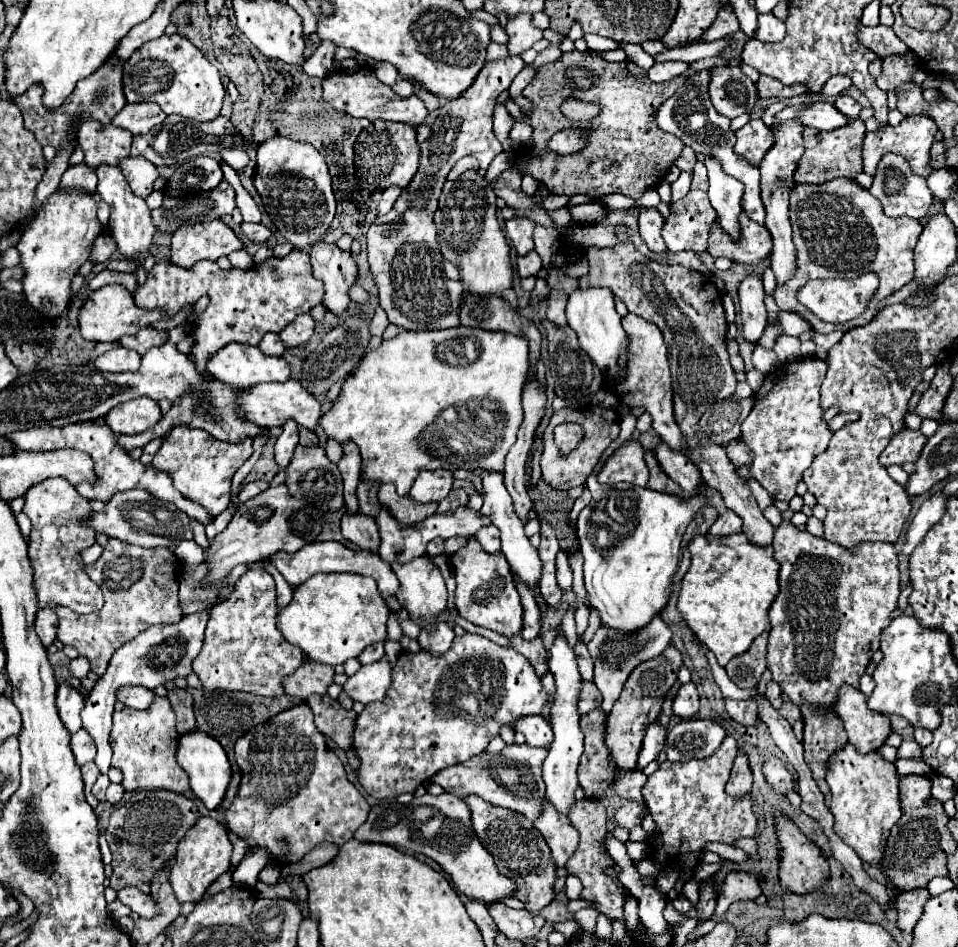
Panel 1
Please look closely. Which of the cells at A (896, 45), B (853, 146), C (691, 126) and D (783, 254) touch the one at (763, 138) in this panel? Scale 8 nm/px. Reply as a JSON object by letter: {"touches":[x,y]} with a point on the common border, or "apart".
{"A":"apart","B":"apart","C":{"touches":[741,155]},"D":{"touches":[769,149]}}

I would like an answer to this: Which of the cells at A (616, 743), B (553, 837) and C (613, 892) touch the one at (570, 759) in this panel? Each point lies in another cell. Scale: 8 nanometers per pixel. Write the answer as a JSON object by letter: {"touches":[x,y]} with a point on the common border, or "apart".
{"A":"apart","B":{"touches":[556,807]},"C":{"touches":[571,807]}}

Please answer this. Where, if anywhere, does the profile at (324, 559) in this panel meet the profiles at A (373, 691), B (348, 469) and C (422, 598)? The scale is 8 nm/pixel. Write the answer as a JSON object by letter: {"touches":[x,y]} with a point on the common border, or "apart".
{"A":"apart","B":"apart","C":{"touches":[396,577]}}

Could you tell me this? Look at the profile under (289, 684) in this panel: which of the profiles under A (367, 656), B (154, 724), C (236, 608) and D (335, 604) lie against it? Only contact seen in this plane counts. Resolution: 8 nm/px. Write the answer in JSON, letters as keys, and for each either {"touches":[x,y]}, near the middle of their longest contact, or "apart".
{"A":"apart","B":"apart","C":{"touches":[289,674]},"D":{"touches":[321,663]}}

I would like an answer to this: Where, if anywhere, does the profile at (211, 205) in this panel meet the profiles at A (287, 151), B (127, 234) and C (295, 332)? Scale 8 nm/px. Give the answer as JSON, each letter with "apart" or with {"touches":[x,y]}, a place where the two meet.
{"A":"apart","B":{"touches":[153,221]},"C":"apart"}

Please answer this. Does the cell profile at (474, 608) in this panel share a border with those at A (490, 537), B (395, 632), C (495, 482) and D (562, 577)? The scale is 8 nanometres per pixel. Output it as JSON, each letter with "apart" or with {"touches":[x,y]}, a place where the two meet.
{"A":{"touches":[483,547]},"B":"apart","C":{"touches":[508,564]},"D":"apart"}

